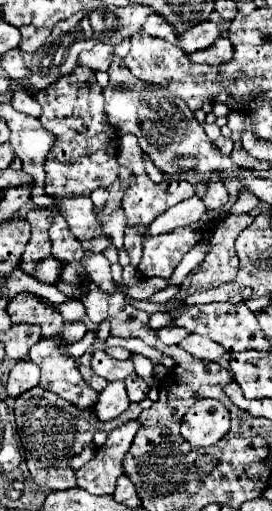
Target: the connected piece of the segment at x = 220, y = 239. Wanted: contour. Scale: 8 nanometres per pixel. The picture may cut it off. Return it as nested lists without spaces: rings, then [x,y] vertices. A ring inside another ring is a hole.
[[[229,214],[205,228],[203,234],[211,238],[211,252],[205,256],[201,268],[191,276],[189,294],[217,288],[225,282],[233,282],[237,276],[239,260],[235,254],[235,238],[253,222],[249,214]]]

